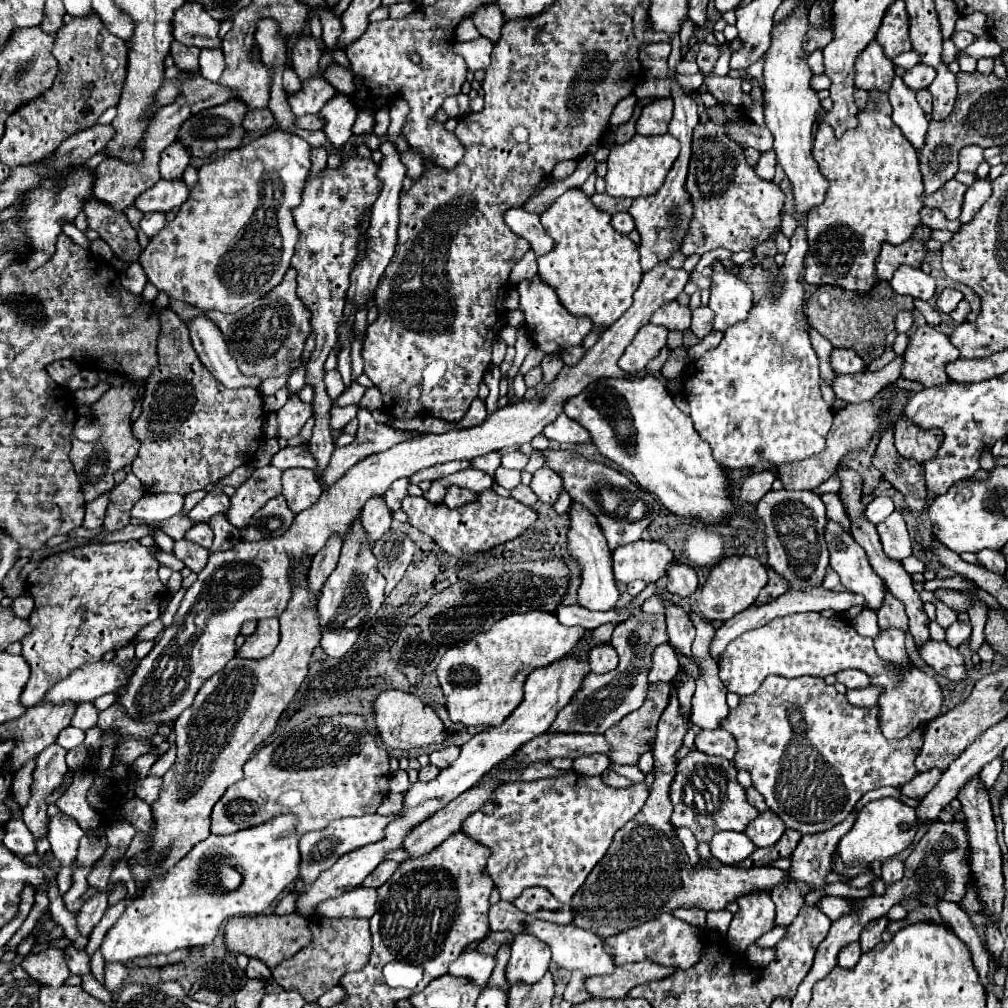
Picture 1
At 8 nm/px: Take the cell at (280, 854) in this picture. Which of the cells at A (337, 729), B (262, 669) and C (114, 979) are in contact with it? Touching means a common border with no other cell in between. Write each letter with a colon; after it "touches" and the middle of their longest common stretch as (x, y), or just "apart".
A: touches (262, 823)
B: touches (177, 861)
C: touches (117, 962)

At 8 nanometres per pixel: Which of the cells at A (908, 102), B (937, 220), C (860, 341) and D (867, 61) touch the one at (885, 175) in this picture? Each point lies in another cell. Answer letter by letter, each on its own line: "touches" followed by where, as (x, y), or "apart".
A: touches (898, 126)
B: touches (919, 213)
C: touches (847, 289)
D: touches (879, 91)

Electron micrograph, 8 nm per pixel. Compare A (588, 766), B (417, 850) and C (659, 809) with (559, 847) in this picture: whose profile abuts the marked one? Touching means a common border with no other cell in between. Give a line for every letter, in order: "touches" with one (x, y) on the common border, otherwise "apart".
A: touches (584, 774)
B: touches (478, 808)
C: touches (609, 847)

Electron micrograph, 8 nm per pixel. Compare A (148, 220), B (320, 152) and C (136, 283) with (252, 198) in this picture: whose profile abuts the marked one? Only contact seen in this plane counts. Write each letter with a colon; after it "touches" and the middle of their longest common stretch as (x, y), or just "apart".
A: touches (159, 231)
B: touches (310, 159)
C: touches (144, 270)

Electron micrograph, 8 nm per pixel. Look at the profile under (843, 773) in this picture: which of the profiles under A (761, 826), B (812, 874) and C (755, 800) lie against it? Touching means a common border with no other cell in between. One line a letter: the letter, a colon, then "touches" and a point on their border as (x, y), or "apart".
A: touches (778, 817)
B: touches (829, 827)
C: touches (761, 794)

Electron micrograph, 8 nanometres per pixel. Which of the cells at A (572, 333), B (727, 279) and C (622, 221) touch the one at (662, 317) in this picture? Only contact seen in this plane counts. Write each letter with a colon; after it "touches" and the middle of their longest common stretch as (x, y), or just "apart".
A: apart
B: apart
C: apart

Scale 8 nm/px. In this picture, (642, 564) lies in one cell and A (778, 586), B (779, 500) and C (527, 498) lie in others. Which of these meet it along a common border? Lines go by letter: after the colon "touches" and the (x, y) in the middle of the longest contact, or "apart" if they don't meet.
A: apart
B: apart
C: apart

